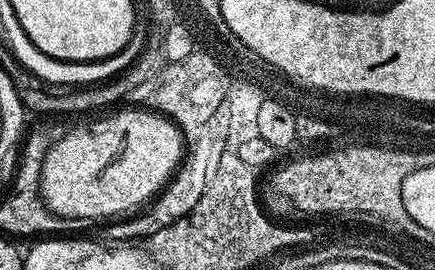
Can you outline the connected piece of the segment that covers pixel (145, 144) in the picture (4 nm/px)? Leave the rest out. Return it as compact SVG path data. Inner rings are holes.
M126 107L123 113L102 117L91 125L82 125L79 129L72 130L71 133L70 130L63 132L54 142L46 153L40 175L42 201L61 217L121 218L131 211L141 210L162 192L163 187L170 182L170 176L178 170L183 152L182 133L169 117L141 107Z

